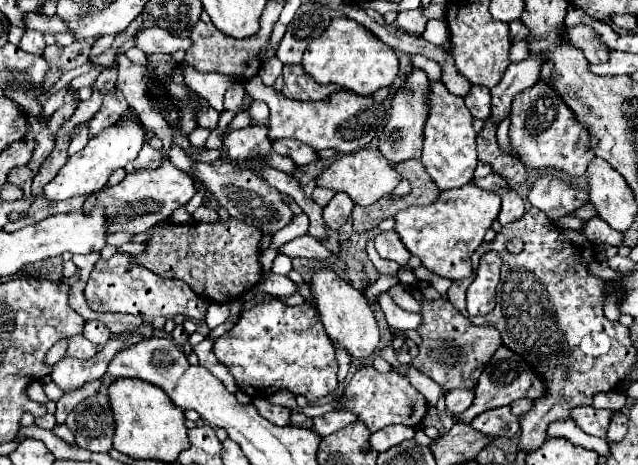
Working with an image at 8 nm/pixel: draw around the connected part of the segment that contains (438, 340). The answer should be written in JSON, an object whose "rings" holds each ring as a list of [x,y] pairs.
{"rings":[[[415,287],[409,293],[421,303],[419,315],[423,317],[417,333],[421,335],[421,343],[417,345],[417,355],[411,359],[411,367],[419,373],[431,377],[443,391],[451,389],[475,389],[483,367],[489,363],[491,355],[501,345],[501,335],[491,325],[473,325],[465,315],[461,315],[449,301],[435,299],[431,303],[423,303],[419,295],[415,295]]]}

